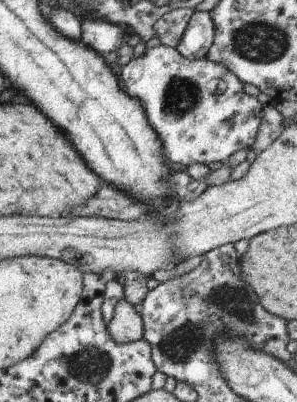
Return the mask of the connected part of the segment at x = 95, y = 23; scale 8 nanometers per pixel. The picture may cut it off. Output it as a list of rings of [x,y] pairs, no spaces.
[[[91,17],[82,18],[81,31],[83,31],[81,41],[103,56],[118,51],[128,38],[127,30],[122,26]]]

